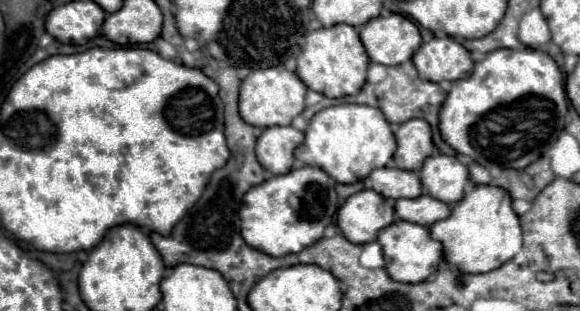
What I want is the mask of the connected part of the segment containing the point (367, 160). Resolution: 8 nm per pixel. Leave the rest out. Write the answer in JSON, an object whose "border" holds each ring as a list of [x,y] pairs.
{"border":[[[333,105],[321,109],[309,121],[305,141],[295,149],[297,161],[303,165],[317,165],[337,183],[355,183],[365,179],[373,169],[387,167],[395,153],[395,137],[381,109],[369,105]]]}

